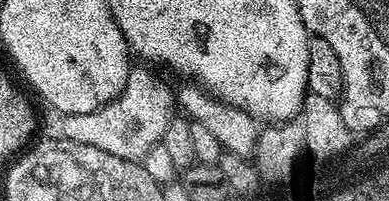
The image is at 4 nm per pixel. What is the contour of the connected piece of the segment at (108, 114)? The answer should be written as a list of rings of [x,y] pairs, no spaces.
[[[135,66],[126,80],[125,90],[117,99],[89,114],[66,115],[62,135],[75,142],[96,146],[123,159],[142,161],[163,137],[175,111],[175,96],[170,88],[145,66]]]

